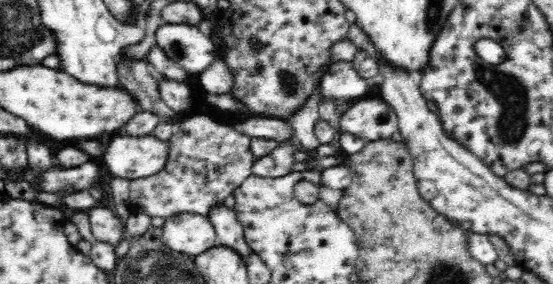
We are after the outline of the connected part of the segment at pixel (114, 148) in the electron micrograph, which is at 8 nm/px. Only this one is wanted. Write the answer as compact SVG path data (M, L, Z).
M115 133L108 140L102 159L105 168L121 179L143 179L157 175L165 169L169 156L168 141L159 140L152 134L128 136Z

